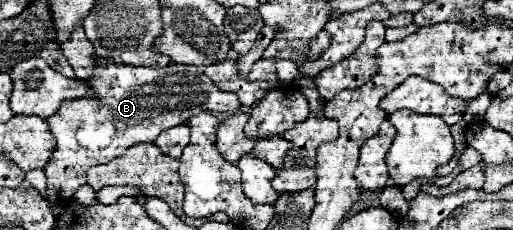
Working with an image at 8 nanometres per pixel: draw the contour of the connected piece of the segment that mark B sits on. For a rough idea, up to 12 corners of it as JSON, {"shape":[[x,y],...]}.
{"shape":[[95,59],[93,97],[47,119],[53,207],[87,169],[203,111],[237,111],[201,67]]}

